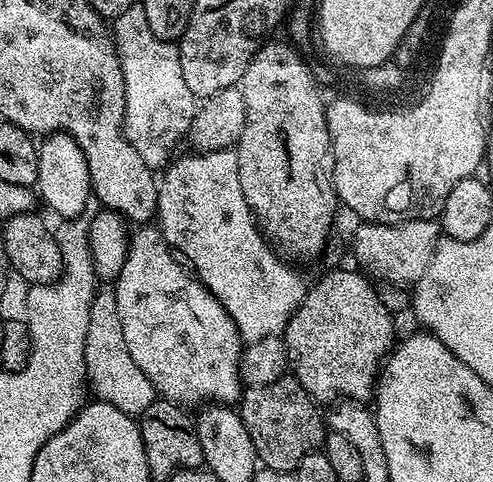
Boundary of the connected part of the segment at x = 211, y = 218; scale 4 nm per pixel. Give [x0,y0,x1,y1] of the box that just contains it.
[155,150,306,342]

